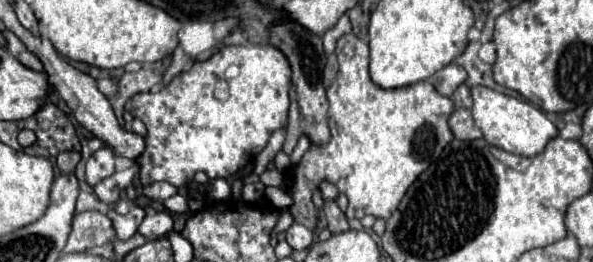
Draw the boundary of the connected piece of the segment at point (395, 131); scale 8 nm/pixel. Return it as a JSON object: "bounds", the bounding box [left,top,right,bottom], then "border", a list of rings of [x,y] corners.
{"bounds":[289,33,455,219],"border":[[[347,33],[337,41],[335,55],[339,61],[339,73],[333,85],[327,89],[329,127],[333,137],[321,147],[311,147],[303,155],[301,163],[291,169],[289,175],[293,179],[293,185],[289,193],[295,203],[293,207],[289,207],[289,211],[293,217],[317,217],[317,209],[311,201],[311,189],[327,179],[335,183],[341,193],[347,195],[347,217],[361,219],[365,215],[375,215],[381,219],[389,219],[391,213],[399,207],[409,185],[441,155],[445,145],[453,139],[447,121],[449,115],[455,111],[455,103],[449,97],[439,95],[429,81],[419,81],[415,85],[397,89],[381,89],[379,85],[375,85],[369,77],[369,45],[353,33]]]}

